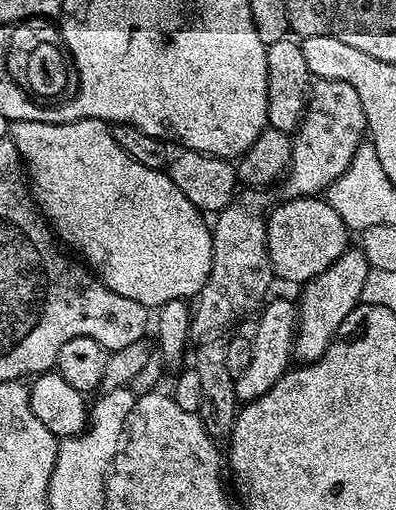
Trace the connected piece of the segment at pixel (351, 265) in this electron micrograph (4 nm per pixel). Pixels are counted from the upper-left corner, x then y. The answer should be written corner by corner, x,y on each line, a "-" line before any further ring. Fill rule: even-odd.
349,248
318,276
303,283
304,290
298,297
298,321
296,323
296,339
292,345
295,361
300,364
316,362
330,348
342,320
350,316
355,306
361,305
362,288
365,287
369,272
366,256
358,248

